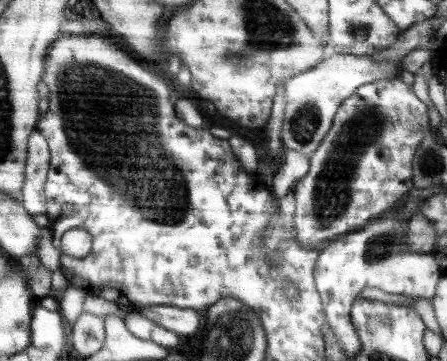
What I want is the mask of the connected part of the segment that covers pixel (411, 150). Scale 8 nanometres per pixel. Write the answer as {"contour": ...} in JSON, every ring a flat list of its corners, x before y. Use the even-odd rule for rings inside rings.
{"contour":[[391,77,381,79,371,84,364,84,350,96,351,100,344,100,341,107,339,107,339,116,335,116,335,124,330,128,329,134,326,135,327,140,323,139,319,145,318,150,310,157,310,166,307,174,298,180,295,184,296,211,294,213,294,230,297,230,297,241,303,244,305,248,318,248,320,245,325,246,337,234,350,234,358,231,369,223,369,220,381,215,387,208,395,206,397,200,401,200,401,196,405,196,414,186,414,156,422,146,427,133,431,131,430,118,428,116,428,108,413,92,412,86,403,82,399,77]]}

